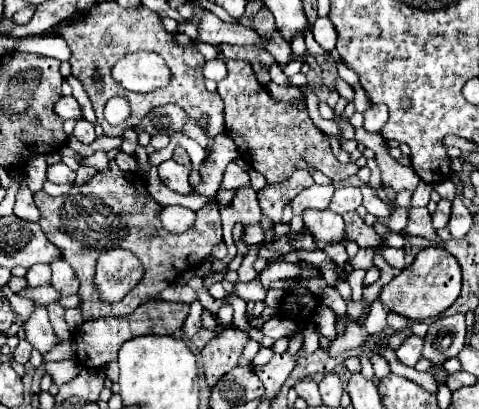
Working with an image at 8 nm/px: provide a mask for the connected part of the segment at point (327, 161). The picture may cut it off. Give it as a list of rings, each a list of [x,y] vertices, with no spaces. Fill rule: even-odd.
[[[226,59],[224,63],[228,75],[218,81],[218,95],[224,101],[226,133],[236,143],[240,157],[252,169],[262,173],[270,185],[290,179],[300,161],[306,161],[310,165],[310,173],[320,171],[332,181],[344,181],[358,171],[356,165],[344,165],[334,157],[328,135],[312,123],[306,103],[276,101],[256,79],[252,65],[246,61]]]

